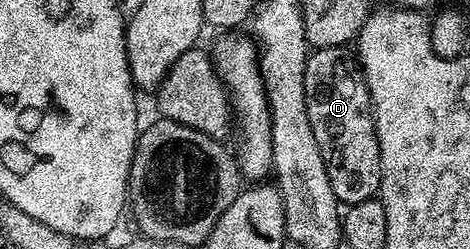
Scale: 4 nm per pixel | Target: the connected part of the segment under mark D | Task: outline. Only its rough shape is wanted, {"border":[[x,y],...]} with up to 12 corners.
{"border":[[350,48],[310,54],[305,107],[335,197],[383,174],[369,87]]}

